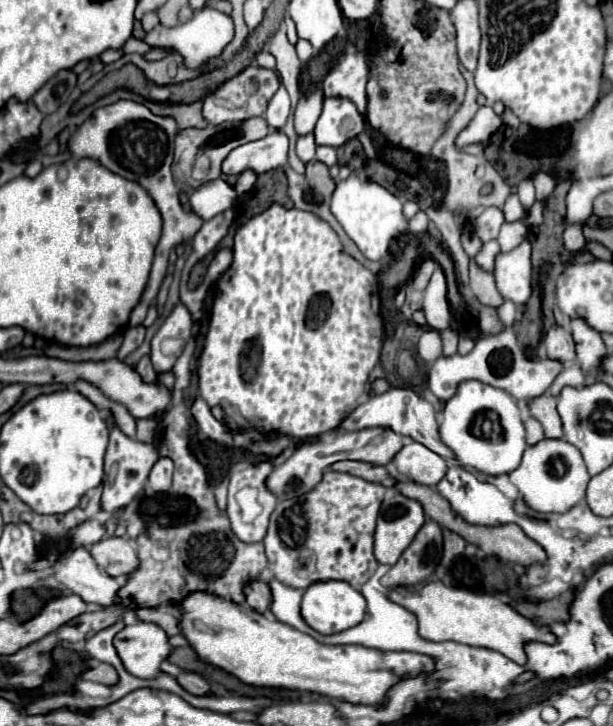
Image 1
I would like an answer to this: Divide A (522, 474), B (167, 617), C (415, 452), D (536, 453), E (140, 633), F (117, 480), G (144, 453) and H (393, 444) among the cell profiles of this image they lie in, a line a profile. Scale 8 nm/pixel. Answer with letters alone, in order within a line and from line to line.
A D
B
C
E
F G
H

